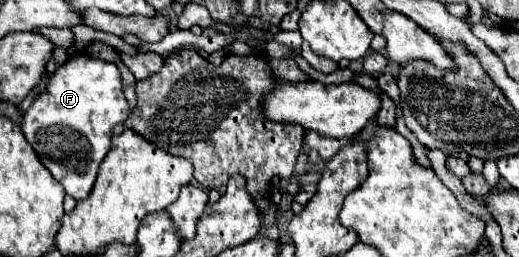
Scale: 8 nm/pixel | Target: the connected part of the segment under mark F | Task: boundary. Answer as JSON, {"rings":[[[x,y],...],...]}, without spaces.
{"rings":[[[84,54],[48,74],[48,88],[26,110],[22,132],[66,194],[74,200],[84,200],[110,150],[114,124],[124,122],[128,114],[130,106],[122,92],[120,70],[110,62]]]}

